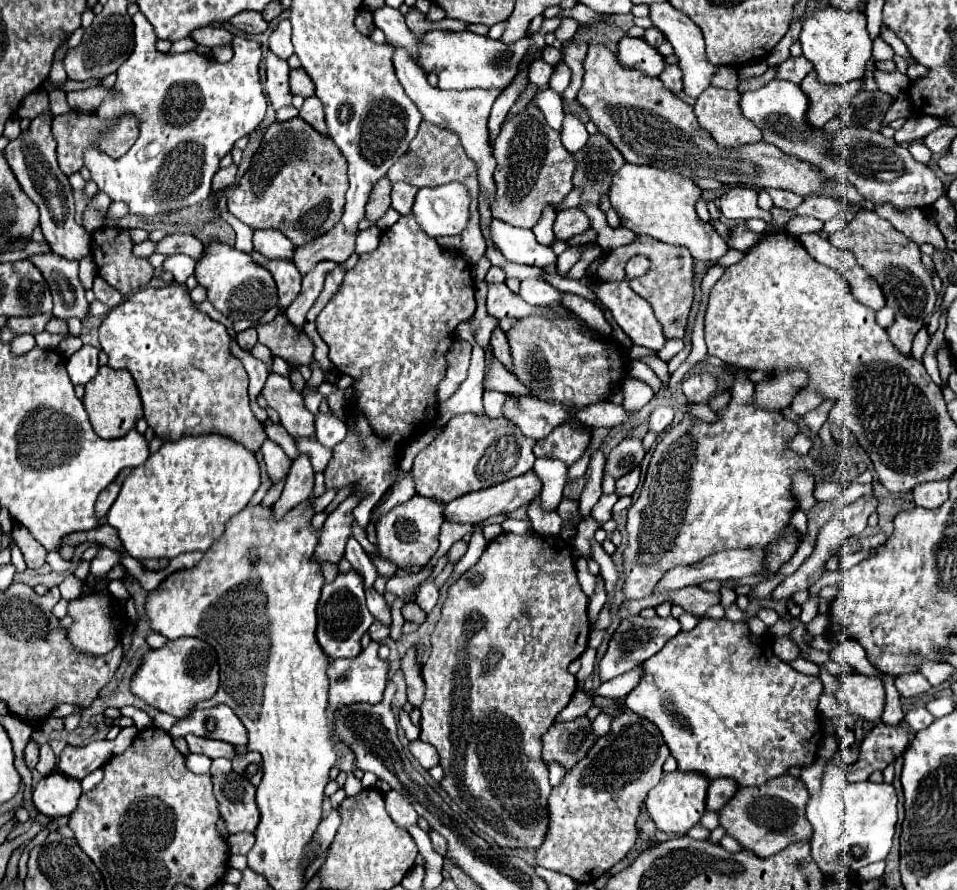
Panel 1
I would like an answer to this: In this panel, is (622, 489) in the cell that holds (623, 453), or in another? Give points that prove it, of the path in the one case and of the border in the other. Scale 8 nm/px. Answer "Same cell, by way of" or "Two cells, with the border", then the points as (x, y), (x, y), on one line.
Two cells, with the border (616, 480), (619, 480), (623, 475), (639, 466)

